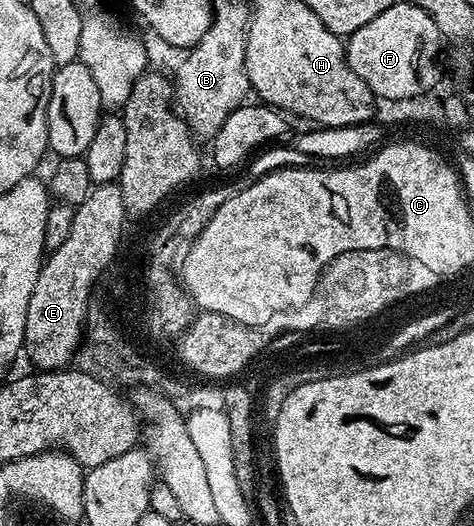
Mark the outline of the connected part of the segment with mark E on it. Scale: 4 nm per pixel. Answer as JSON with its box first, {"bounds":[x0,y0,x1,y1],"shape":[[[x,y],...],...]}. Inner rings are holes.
{"bounds":[24,182,128,371],"shape":[[[117,182],[91,186],[84,202],[74,207],[72,233],[68,233],[60,249],[51,251],[45,256],[40,273],[36,277],[36,285],[32,289],[32,297],[28,301],[28,313],[24,321],[24,352],[38,371],[63,370],[69,364],[66,362],[69,359],[71,362],[77,356],[87,328],[89,299],[93,285],[102,271],[115,262],[118,246],[122,243],[122,226],[126,222],[128,222],[126,206],[122,201],[122,190],[118,188]]]}

